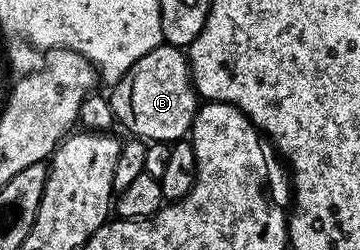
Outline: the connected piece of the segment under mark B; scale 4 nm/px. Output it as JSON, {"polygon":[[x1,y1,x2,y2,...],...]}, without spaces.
{"polygon":[[162,42,158,47,149,49,141,61,127,70,125,77,113,84,109,102,115,123,123,126,128,136,151,143,174,145,180,142,190,132,201,106,184,48]]}

